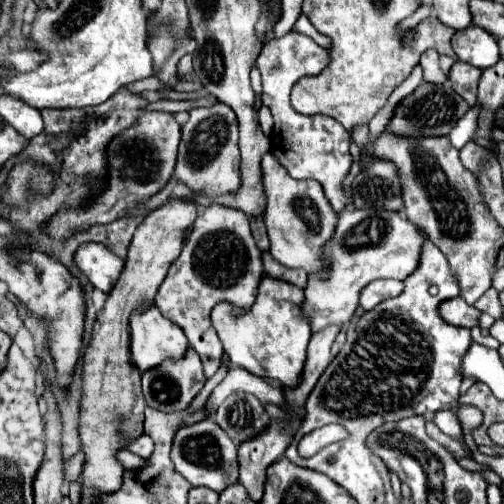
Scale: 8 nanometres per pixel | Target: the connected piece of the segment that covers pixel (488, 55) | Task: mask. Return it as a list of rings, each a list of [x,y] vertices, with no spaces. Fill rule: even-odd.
[[[477,26],[455,32],[451,44],[453,44],[453,50],[459,56],[459,60],[463,60],[475,68],[481,68],[481,70],[495,66],[501,58],[497,40],[491,38],[491,34],[483,32]]]

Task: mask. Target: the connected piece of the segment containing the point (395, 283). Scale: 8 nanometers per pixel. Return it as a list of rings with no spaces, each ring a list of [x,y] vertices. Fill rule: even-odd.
[[[375,280],[371,282],[369,286],[363,288],[363,294],[361,294],[361,306],[365,310],[371,310],[375,308],[377,304],[381,304],[383,300],[389,300],[389,298],[395,298],[403,292],[403,282],[401,280]]]

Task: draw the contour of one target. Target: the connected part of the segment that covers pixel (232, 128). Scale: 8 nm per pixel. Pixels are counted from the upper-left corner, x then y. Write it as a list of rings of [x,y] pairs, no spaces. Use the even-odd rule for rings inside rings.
[[[217,102],[209,108],[195,108],[191,110],[189,122],[181,128],[181,144],[179,144],[179,156],[177,156],[177,170],[175,178],[183,184],[191,186],[191,190],[201,190],[211,196],[221,196],[227,192],[235,192],[239,188],[241,176],[239,176],[239,130],[237,130],[237,116],[235,112],[223,104]]]

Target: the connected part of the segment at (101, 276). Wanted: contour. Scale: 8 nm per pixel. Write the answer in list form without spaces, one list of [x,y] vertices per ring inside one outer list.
[[[95,242],[83,244],[75,254],[75,262],[91,280],[91,284],[105,294],[111,292],[113,284],[117,282],[123,270],[123,260],[109,252],[103,244]]]

